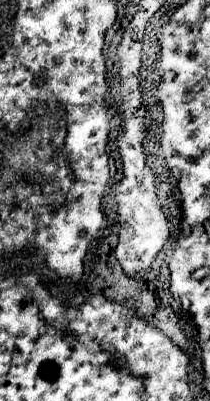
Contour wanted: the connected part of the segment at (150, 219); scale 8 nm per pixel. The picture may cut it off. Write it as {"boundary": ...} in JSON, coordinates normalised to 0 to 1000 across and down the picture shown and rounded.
{"boundary":[[[671,401],[671,421],[652,421],[652,431],[586,431],[586,446],[548,476],[548,496],[567,536],[567,611],[548,621],[548,641],[605,691],[690,701],[690,686],[719,676],[729,646],[805,591],[795,546],[757,516],[738,481],[738,436],[690,401]]]}

